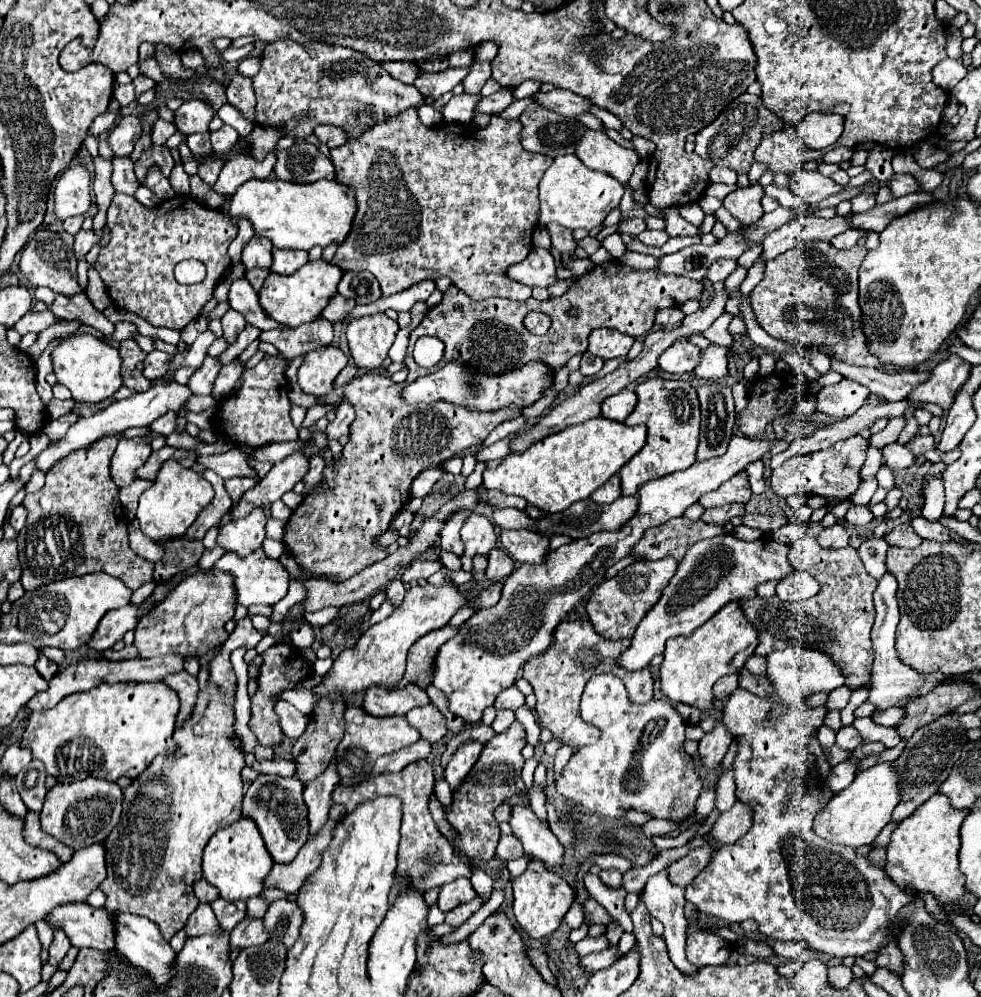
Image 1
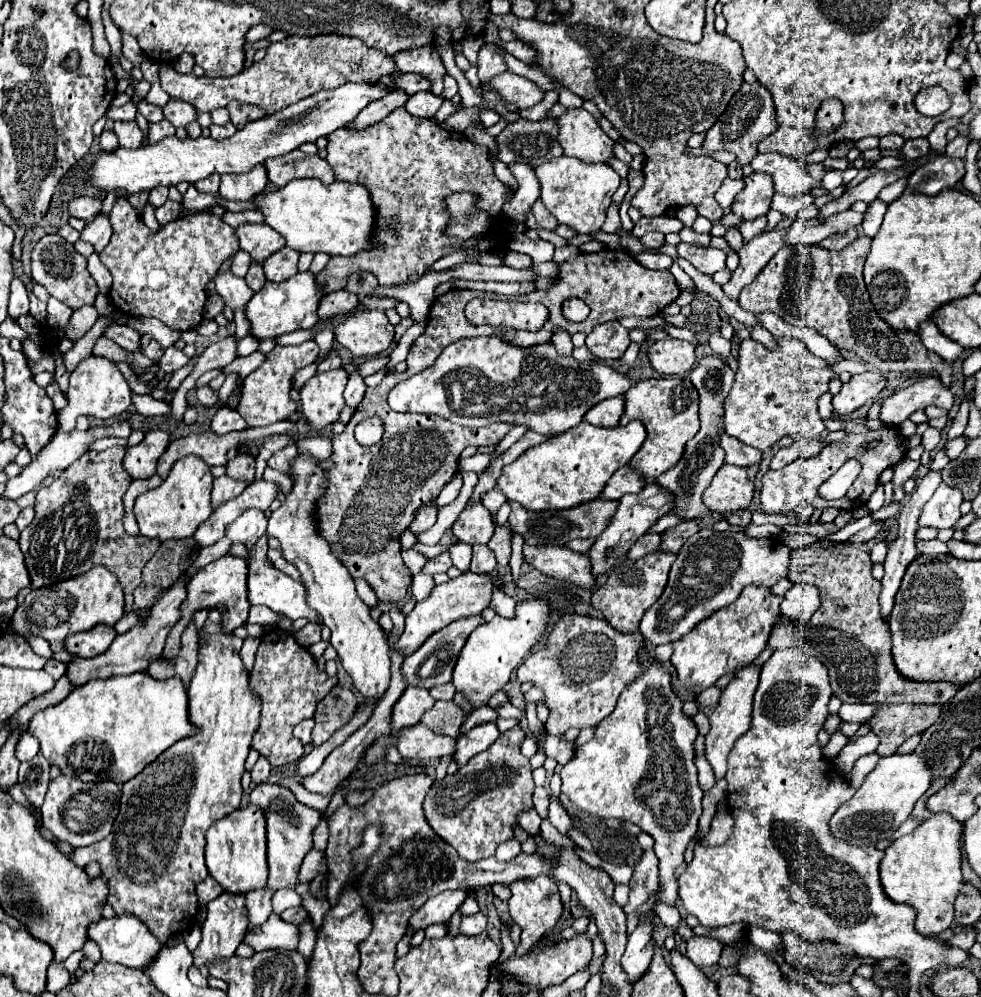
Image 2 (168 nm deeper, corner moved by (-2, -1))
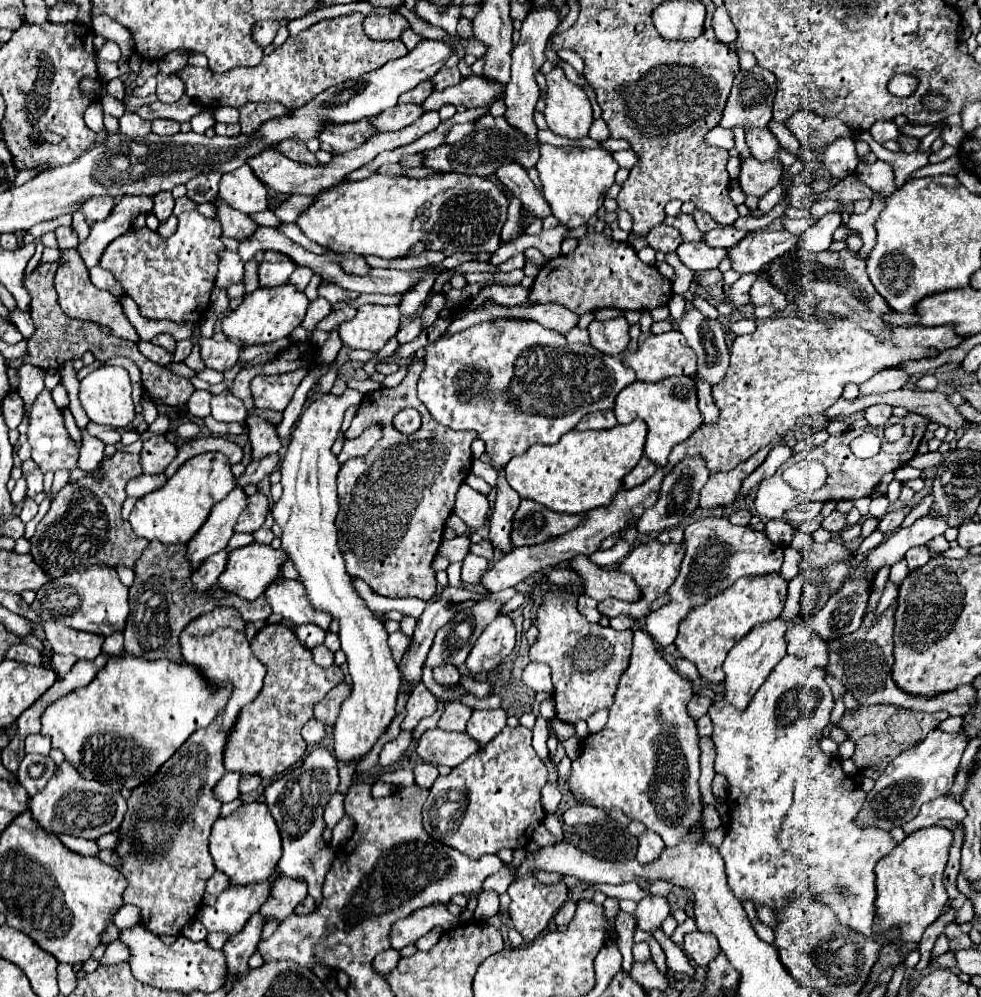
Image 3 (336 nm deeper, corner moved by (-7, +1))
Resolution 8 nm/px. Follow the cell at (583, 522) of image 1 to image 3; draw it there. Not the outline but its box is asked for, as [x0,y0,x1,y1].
[513,500,585,546]

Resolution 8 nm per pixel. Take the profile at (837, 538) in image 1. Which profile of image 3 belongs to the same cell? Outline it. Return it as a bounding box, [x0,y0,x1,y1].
[877,506,911,534]

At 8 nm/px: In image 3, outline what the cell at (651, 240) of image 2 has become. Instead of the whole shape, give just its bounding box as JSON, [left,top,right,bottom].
[645,224,681,254]

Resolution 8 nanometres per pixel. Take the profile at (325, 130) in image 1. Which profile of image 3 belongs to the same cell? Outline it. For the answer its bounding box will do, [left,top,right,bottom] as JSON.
[399,82,433,104]

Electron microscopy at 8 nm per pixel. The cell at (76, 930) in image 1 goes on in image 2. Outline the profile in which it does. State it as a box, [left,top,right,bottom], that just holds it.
[90,914,160,970]

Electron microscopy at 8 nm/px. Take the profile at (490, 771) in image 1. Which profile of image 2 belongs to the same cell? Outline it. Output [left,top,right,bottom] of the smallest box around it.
[424,726,532,862]

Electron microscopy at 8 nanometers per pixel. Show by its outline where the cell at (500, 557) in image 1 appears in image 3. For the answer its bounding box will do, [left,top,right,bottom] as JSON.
[489,470,521,552]

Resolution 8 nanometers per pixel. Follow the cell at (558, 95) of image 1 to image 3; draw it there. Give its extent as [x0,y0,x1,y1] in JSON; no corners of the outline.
[423,74,505,110]

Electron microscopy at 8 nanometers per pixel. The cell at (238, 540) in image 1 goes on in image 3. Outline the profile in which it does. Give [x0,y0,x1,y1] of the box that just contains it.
[235,494,269,534]

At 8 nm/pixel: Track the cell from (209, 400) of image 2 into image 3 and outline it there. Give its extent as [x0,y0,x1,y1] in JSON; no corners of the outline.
[211,390,247,422]

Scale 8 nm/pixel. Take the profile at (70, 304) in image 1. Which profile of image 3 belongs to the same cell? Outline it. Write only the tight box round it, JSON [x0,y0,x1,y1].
[137,340,171,366]

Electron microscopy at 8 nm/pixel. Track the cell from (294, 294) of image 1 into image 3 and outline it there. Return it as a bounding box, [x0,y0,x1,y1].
[223,284,309,346]

